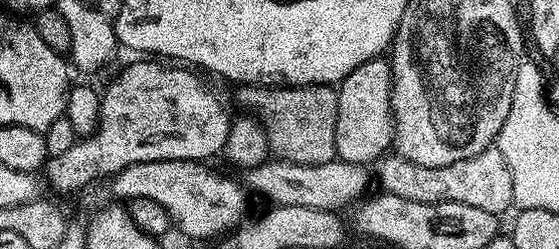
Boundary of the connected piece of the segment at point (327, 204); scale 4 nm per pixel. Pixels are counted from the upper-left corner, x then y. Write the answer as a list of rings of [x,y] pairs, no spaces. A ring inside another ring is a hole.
[[[269,161],[258,165],[253,171],[247,172],[247,186],[265,195],[269,204],[278,207],[290,205],[306,205],[306,209],[326,209],[339,212],[340,207],[348,207],[352,202],[363,200],[368,187],[368,175],[363,163],[341,163],[333,161],[322,165],[306,165],[305,163],[286,163]]]

